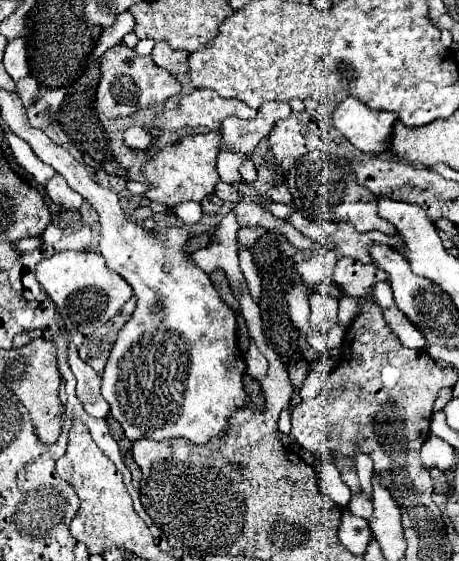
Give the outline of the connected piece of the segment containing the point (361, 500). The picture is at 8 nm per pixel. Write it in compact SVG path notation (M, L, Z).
M358 494L350 500L350 512L360 518L370 518L372 516L372 500L368 500L364 494Z

